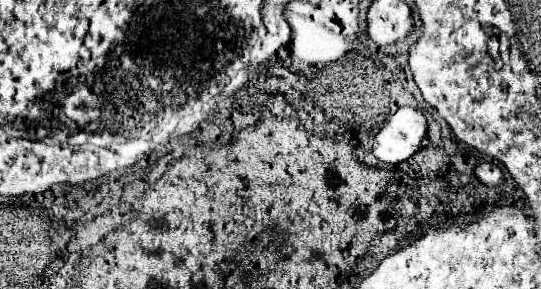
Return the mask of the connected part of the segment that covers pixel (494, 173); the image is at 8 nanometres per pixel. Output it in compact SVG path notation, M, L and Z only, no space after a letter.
M488 162L478 164L476 170L474 170L474 174L476 174L476 178L478 178L482 184L486 184L486 186L496 186L496 184L500 184L500 182L504 180L502 170L500 170L496 164L488 164Z

